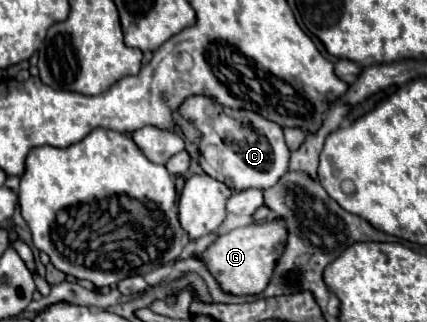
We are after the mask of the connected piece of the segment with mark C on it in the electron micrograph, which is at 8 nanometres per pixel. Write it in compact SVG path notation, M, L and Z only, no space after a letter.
M189 96L183 100L179 114L201 134L197 142L199 166L205 170L205 174L221 180L231 190L265 190L287 172L289 148L285 146L283 128L271 120L265 120L263 116L257 116L257 112L225 108L217 104L217 100L209 100L209 96Z

